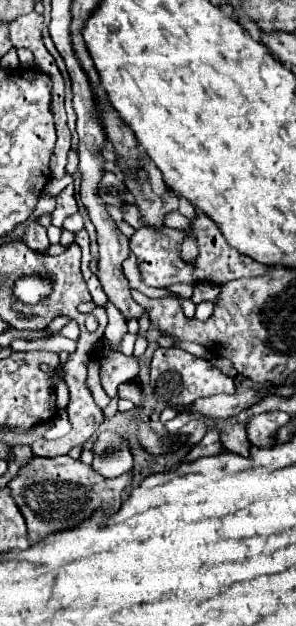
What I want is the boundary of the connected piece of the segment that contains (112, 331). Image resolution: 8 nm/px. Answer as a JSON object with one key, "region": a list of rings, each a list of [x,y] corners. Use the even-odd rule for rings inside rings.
{"region":[[[108,303],[106,313],[108,313],[108,327],[106,327],[104,337],[106,337],[112,345],[118,345],[118,343],[122,341],[122,337],[126,335],[126,331],[128,331],[128,329],[126,329],[126,321],[122,319],[120,311],[118,311],[112,303]]]}

